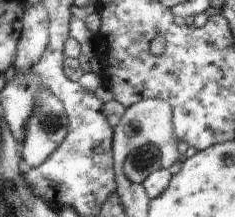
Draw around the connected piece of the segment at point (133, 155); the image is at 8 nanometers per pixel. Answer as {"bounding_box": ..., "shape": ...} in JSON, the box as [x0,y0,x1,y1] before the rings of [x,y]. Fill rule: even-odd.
{"bounding_box":[124,145,161,183],"shape":[[[144,145],[127,155],[124,161],[124,174],[132,183],[143,183],[148,175],[161,167],[159,148]]]}

